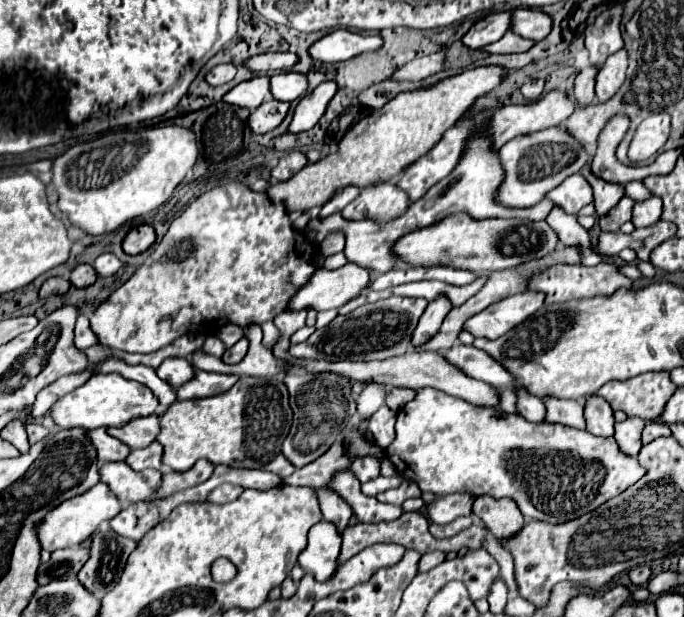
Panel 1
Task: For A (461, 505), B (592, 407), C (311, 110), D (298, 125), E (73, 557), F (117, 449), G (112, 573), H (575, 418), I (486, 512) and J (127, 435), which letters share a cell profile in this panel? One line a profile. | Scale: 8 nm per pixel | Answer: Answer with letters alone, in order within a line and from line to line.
A
B
C D
E
F
G
H
I
J

